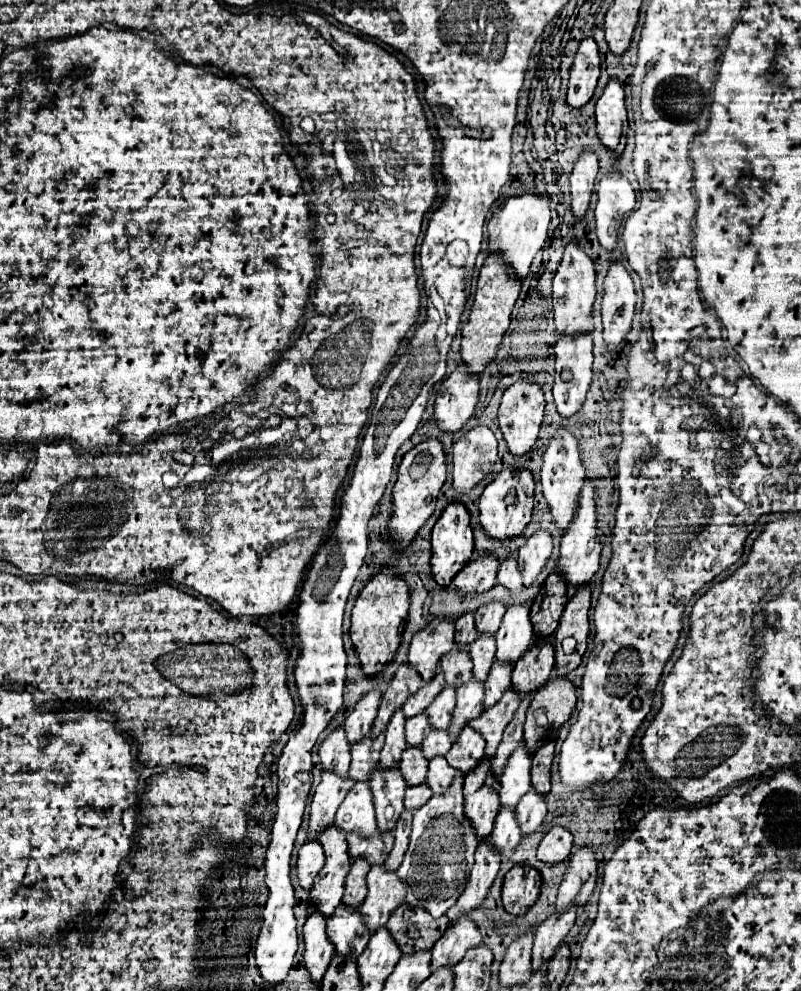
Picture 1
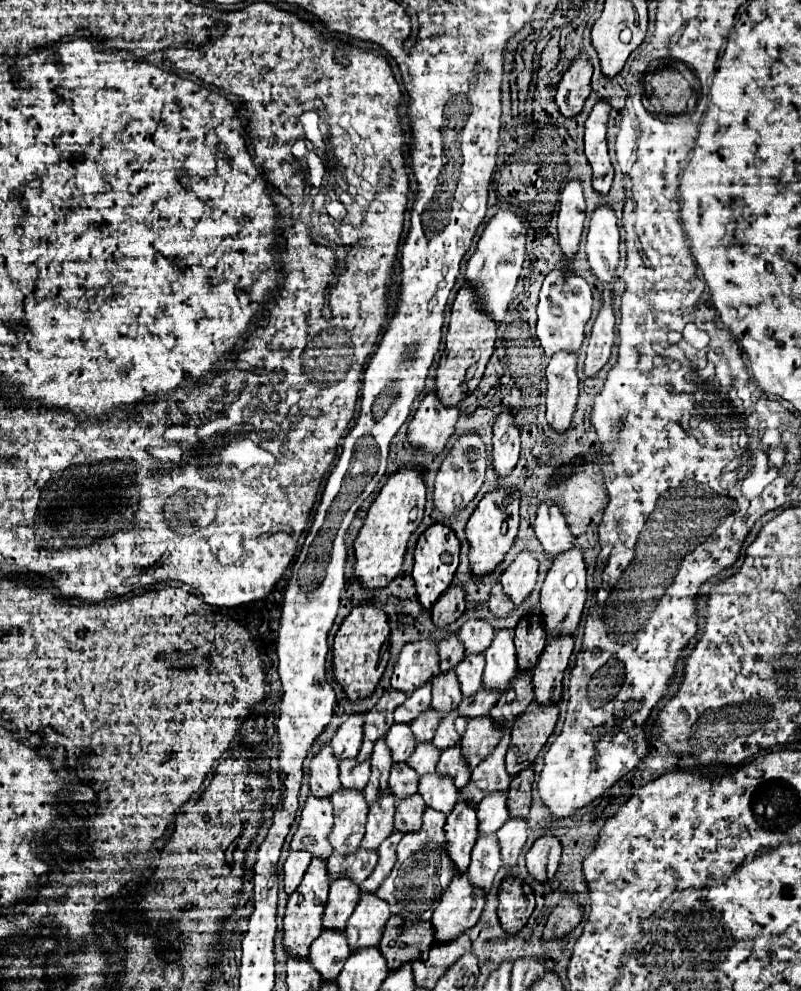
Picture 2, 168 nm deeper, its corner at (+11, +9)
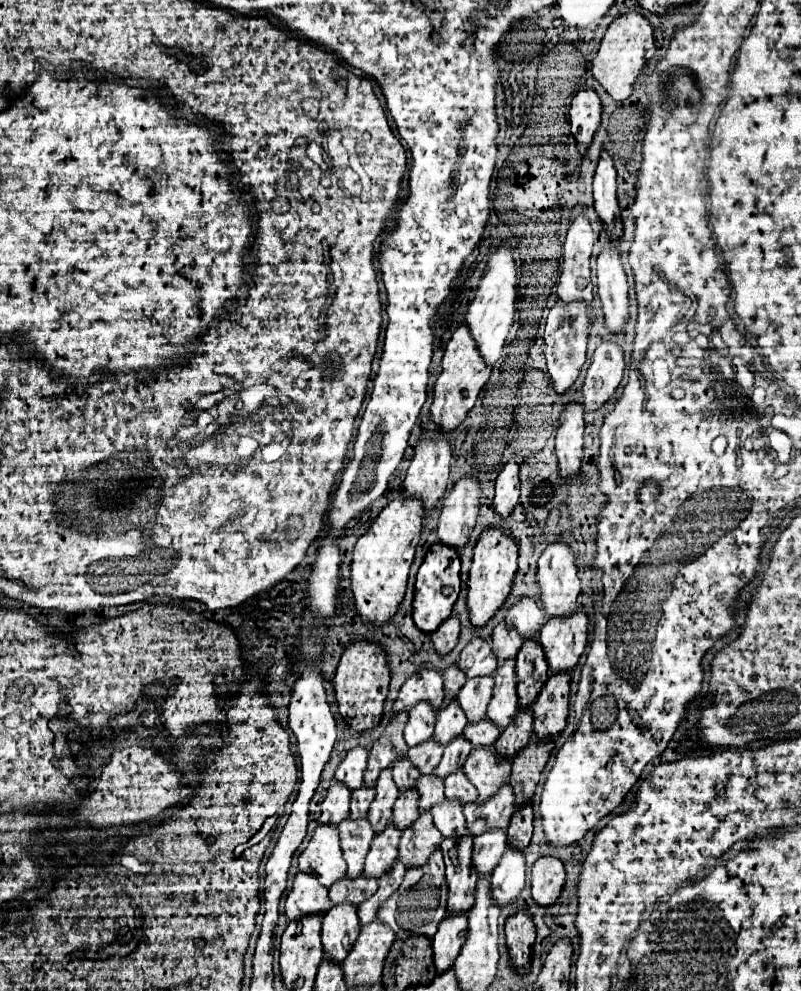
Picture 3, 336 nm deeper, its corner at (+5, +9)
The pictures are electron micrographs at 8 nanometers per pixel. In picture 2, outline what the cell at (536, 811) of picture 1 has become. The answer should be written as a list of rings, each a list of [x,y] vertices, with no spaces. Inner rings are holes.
[[[509,818],[505,826],[497,832],[497,842],[501,848],[501,858],[505,866],[515,866],[517,858],[527,840],[527,820]]]

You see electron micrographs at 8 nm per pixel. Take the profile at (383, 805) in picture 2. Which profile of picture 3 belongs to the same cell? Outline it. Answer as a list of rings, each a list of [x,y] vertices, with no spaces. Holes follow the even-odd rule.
[[[387,824],[385,830],[381,830],[373,838],[371,850],[365,858],[365,870],[363,870],[367,876],[379,878],[381,874],[385,874],[385,870],[391,870],[391,866],[397,858],[399,838],[401,838],[401,830],[393,824]]]

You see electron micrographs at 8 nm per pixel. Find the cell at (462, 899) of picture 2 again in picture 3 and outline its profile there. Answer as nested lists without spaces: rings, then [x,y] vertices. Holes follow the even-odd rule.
[[[461,912],[445,916],[439,924],[437,934],[433,936],[435,968],[445,970],[445,966],[453,966],[465,940],[467,940],[467,914]]]

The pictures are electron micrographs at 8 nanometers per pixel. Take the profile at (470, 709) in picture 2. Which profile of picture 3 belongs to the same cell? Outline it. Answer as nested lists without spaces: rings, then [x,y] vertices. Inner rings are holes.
[[[485,716],[479,722],[467,724],[463,734],[465,738],[469,738],[469,742],[473,742],[473,746],[491,746],[497,740],[497,734],[501,734],[501,730],[493,724],[491,718]]]

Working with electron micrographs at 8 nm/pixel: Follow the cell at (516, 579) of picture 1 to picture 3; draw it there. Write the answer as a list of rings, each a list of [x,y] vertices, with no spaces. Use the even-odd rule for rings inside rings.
[[[499,622],[493,636],[491,636],[493,648],[497,650],[497,658],[499,662],[503,662],[505,658],[515,658],[517,650],[521,648],[521,638],[519,632],[515,628],[507,628],[505,622]]]

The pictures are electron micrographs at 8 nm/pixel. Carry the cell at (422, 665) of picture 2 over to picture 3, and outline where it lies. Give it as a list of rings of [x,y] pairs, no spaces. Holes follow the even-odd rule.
[[[423,668],[421,672],[407,678],[399,690],[399,696],[393,704],[393,710],[395,712],[409,710],[421,700],[429,700],[433,704],[433,708],[441,706],[441,702],[443,702],[443,678],[441,678],[439,670]]]

